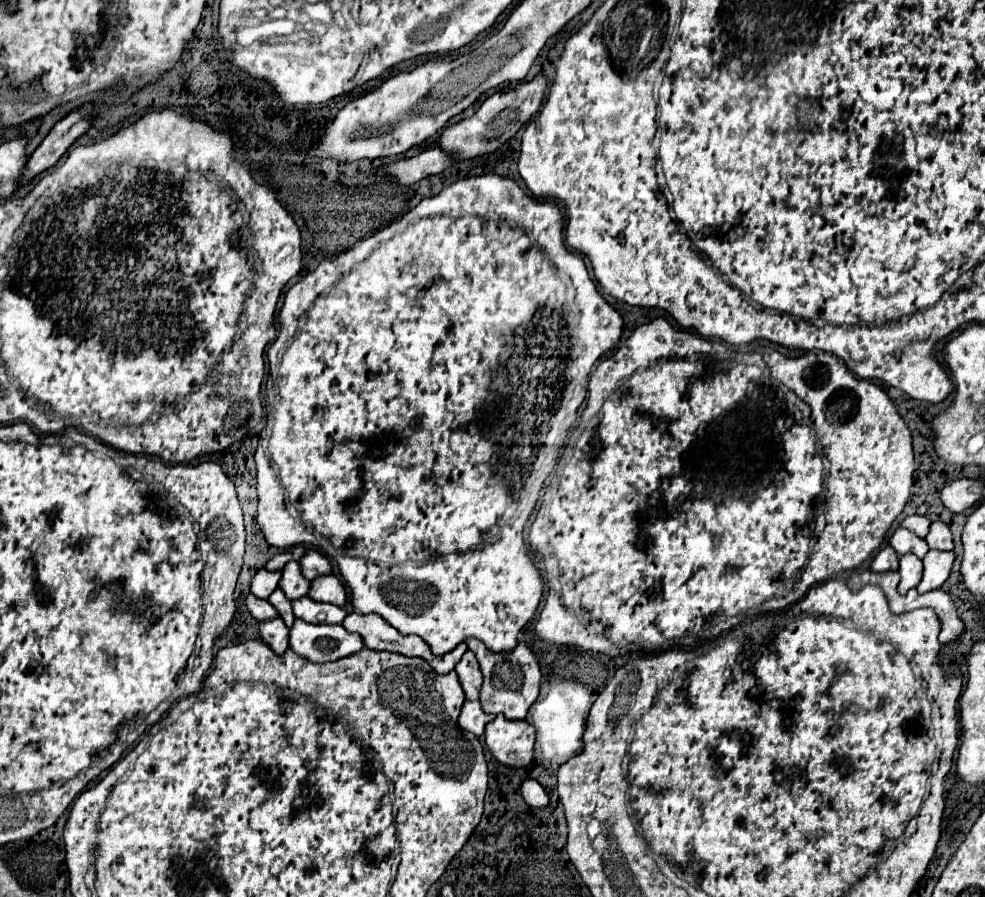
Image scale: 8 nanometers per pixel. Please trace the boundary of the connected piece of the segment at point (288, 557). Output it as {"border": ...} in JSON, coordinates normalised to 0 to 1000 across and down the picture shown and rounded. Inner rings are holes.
{"border":[[[287,614],[287,616],[283,616],[283,619],[279,619],[271,630],[269,630],[269,634],[271,637],[285,637],[293,625],[297,625],[297,623],[304,623],[304,619],[302,619],[304,614]]]}

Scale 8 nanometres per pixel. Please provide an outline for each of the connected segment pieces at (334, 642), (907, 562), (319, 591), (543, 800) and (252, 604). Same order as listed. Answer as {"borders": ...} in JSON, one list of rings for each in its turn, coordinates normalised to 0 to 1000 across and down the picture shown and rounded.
{"borders":[[[[299,690],[293,717],[297,726],[318,739],[342,737],[371,724],[364,706],[354,706],[348,697],[318,697],[306,690]]],[[[917,619],[915,621],[915,630],[913,630],[913,641],[915,641],[915,648],[913,648],[913,661],[919,663],[923,657],[931,654],[933,648],[935,648],[935,641],[937,641],[937,628],[933,621],[929,619]]],[[[340,641],[318,645],[316,657],[314,657],[314,666],[320,670],[326,670],[326,672],[342,674],[342,677],[350,677],[350,672],[352,672],[352,659]]],[[[533,868],[529,873],[529,886],[535,893],[535,897],[539,897],[539,900],[553,900],[557,895],[553,880],[543,868]]],[[[251,663],[251,670],[249,670],[253,683],[261,690],[261,692],[273,692],[277,688],[281,688],[281,681],[277,679],[277,674],[273,674],[273,670],[269,668],[261,668],[257,663]]]]}

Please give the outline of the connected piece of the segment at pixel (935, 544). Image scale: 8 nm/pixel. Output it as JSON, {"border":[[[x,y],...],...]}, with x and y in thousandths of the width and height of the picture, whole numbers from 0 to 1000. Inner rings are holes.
{"border":[[[955,581],[945,583],[939,603],[943,605],[945,612],[953,612],[953,614],[965,614],[965,612],[968,612],[965,592],[963,592],[963,588],[961,588],[959,583],[955,583]]]}

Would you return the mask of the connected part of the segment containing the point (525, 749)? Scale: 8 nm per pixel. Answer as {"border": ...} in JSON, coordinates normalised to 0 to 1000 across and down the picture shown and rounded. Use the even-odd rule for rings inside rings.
{"border":[[[505,797],[492,813],[494,835],[511,853],[537,853],[541,846],[541,828],[543,813],[535,804],[517,804]]]}

